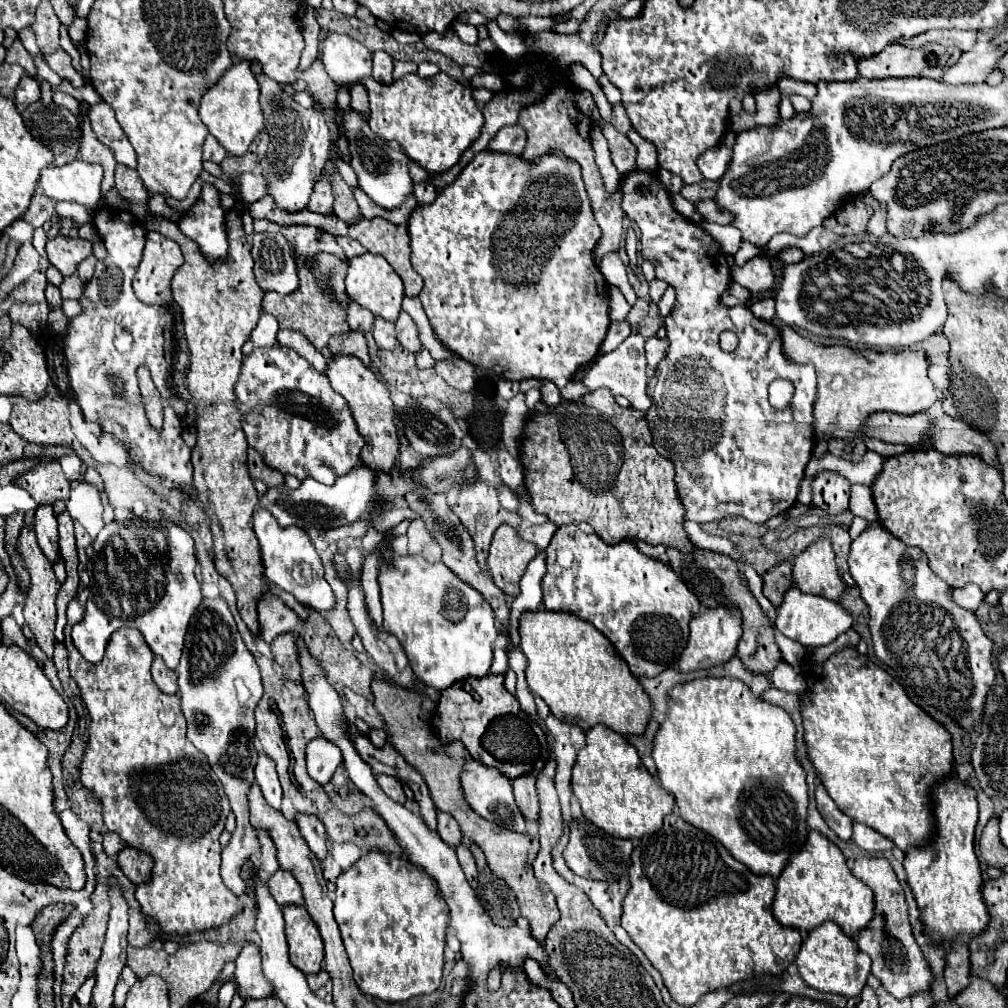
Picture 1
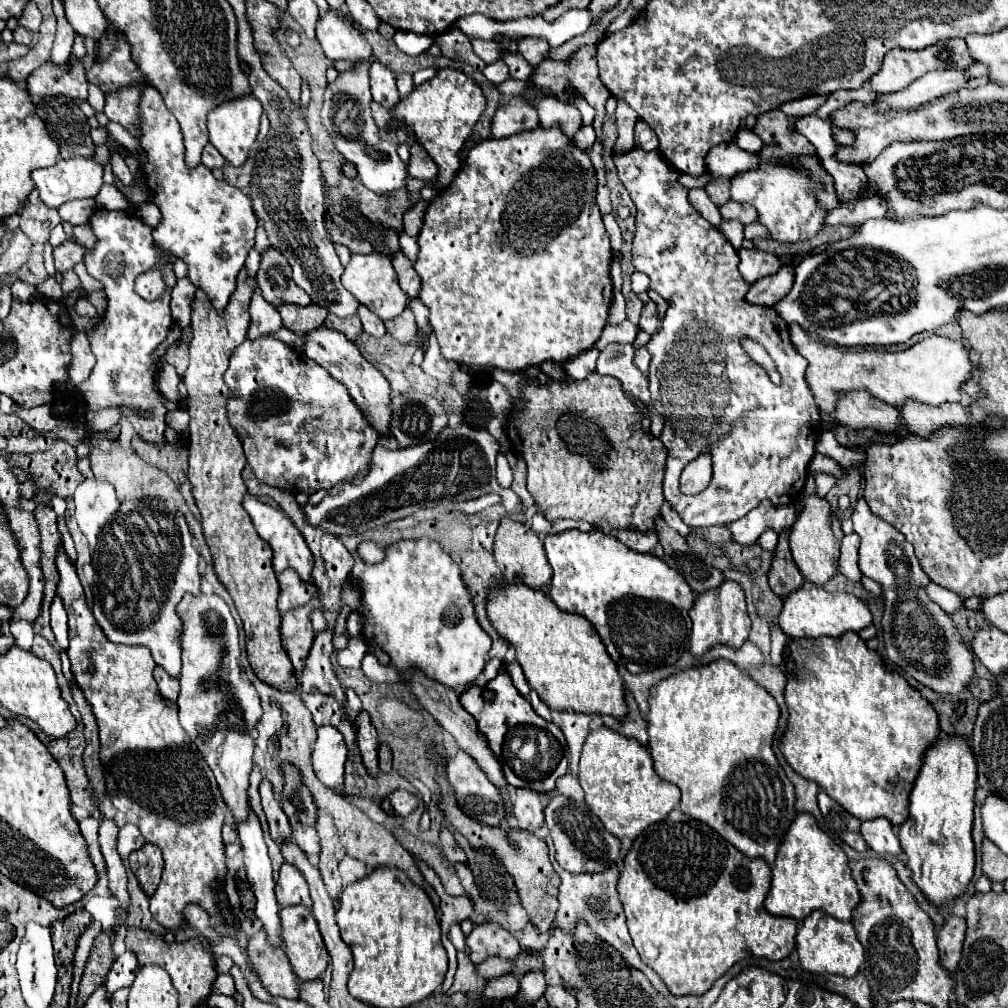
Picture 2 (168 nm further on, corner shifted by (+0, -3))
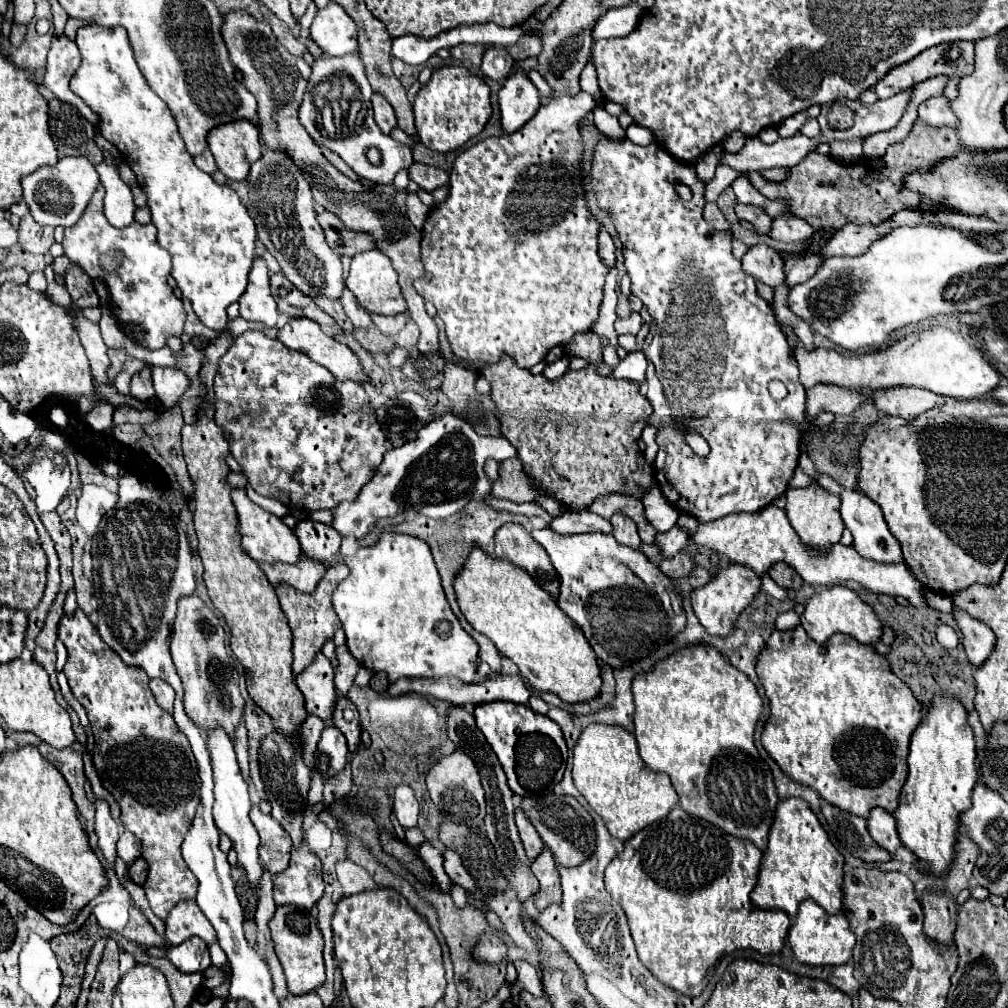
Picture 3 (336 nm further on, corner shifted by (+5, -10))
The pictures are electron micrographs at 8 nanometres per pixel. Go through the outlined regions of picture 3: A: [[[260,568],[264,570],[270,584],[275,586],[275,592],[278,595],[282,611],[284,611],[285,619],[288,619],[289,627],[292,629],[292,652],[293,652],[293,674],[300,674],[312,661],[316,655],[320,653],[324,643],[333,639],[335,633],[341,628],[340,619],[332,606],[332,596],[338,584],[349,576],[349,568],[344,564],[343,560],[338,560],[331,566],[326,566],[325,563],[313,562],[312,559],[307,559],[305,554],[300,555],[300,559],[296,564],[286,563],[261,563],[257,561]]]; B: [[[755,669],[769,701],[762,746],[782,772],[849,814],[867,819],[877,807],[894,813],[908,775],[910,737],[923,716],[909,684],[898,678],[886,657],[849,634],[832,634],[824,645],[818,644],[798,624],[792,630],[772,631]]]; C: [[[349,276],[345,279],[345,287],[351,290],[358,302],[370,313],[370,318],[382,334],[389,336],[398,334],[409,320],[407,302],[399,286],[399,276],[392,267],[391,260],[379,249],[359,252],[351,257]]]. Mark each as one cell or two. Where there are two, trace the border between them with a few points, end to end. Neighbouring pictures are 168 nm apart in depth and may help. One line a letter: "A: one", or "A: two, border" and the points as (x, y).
A: two, border (327, 566), (314, 590), (309, 593), (299, 591), (285, 582), (280, 582), (275, 587)
B: one
C: two, border (370, 313), (381, 313), (384, 315), (406, 313)

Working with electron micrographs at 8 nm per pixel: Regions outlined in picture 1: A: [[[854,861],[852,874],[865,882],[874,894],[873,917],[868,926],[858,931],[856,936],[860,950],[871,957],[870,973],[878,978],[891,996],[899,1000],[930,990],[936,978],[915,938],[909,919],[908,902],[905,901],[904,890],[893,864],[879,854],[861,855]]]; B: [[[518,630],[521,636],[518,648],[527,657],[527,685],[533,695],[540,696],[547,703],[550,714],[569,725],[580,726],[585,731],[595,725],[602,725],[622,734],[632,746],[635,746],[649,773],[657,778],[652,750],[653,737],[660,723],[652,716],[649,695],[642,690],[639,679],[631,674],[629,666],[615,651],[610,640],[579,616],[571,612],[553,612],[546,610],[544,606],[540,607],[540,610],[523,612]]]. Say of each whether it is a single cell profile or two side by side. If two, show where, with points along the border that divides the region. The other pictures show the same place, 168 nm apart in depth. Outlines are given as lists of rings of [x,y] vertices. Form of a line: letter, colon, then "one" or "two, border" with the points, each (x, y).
A: one
B: two, border (651, 714), (640, 734), (628, 734), (625, 736)

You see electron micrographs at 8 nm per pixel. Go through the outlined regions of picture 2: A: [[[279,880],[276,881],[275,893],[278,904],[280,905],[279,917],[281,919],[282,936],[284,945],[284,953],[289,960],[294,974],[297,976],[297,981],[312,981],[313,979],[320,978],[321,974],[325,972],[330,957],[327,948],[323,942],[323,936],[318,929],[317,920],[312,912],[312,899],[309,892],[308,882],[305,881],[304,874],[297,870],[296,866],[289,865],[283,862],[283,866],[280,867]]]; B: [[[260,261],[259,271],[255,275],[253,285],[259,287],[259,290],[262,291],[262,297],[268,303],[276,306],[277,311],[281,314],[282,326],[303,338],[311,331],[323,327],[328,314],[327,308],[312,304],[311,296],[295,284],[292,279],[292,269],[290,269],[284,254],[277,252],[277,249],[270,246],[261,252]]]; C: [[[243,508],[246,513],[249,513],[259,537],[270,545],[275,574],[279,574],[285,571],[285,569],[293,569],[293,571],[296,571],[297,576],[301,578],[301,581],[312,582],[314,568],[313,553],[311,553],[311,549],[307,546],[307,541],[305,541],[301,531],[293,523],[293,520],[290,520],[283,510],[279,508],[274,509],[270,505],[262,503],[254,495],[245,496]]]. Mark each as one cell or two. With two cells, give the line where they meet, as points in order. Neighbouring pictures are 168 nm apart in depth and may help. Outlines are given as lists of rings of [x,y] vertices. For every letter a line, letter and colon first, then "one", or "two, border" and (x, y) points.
A: two, border (280, 908), (296, 904), (303, 904), (311, 908)
B: two, border (311, 304), (283, 303), (276, 306)
C: one

